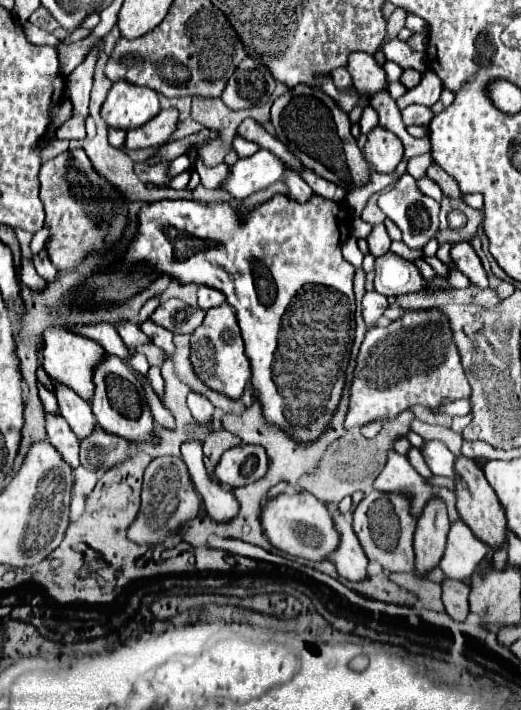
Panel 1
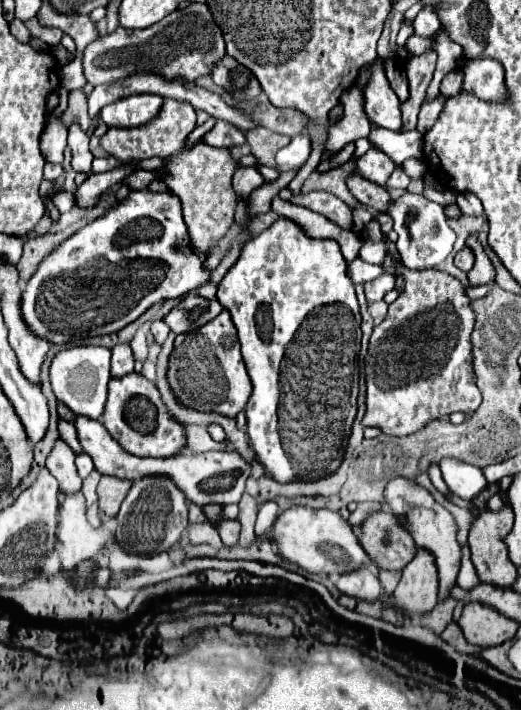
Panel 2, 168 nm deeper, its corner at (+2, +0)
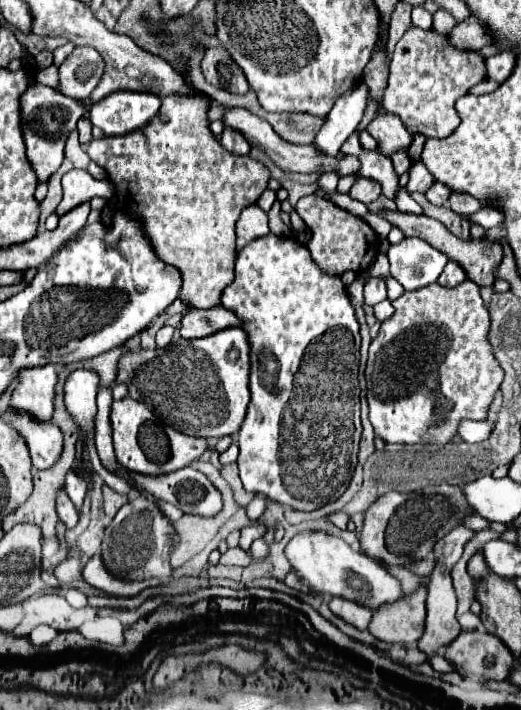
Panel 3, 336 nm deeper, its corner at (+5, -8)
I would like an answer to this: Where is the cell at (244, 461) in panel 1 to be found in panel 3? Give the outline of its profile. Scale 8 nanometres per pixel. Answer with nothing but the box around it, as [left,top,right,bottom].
[121,466,223,516]

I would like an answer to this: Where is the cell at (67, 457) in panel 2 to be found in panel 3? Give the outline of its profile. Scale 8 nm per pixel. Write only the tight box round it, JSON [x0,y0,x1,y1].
[55,486,77,528]

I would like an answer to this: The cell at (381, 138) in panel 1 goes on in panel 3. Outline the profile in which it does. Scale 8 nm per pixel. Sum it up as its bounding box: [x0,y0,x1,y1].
[349,176,381,204]

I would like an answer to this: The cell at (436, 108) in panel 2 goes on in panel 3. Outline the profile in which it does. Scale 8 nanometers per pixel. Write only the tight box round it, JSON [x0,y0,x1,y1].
[383,28,483,138]

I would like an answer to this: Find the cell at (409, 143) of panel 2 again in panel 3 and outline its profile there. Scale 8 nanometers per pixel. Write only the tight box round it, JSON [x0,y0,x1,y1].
[395,186,423,214]

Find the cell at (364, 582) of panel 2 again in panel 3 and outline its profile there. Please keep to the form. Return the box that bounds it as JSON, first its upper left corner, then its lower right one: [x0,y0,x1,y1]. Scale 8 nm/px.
[329,596,373,630]

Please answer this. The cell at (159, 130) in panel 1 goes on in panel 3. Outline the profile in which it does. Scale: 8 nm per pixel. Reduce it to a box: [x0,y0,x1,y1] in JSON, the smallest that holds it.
[87,96,271,308]

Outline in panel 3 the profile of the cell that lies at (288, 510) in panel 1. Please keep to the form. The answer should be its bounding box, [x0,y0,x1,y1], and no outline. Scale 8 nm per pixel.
[285,530,403,610]

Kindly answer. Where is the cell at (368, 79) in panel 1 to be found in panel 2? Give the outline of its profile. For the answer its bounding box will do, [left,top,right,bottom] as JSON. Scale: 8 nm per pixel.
[364,58,402,130]

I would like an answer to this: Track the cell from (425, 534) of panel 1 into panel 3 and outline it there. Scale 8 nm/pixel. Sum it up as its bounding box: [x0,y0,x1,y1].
[369,584,427,644]

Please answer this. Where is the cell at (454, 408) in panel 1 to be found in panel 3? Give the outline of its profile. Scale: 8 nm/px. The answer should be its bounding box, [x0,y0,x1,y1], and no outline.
[459,420,491,442]

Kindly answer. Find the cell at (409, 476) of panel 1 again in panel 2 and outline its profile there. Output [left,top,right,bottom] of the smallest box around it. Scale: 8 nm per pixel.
[386,478,462,602]

